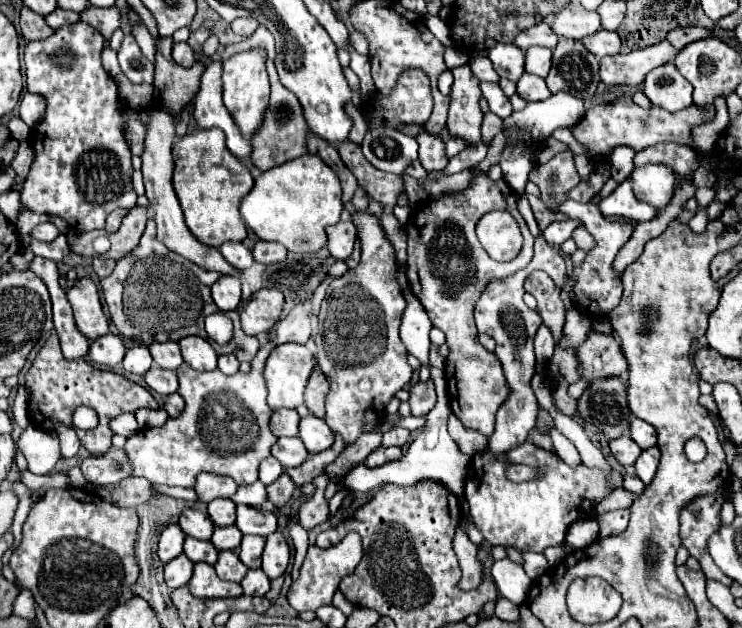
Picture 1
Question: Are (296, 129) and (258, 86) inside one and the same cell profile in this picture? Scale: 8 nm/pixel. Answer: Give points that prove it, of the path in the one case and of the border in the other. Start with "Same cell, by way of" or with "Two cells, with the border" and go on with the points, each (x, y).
Two cells, with the border (251, 140), (261, 130), (261, 126), (265, 122), (269, 96), (271, 95), (271, 83), (269, 82), (269, 75), (265, 64), (267, 58)

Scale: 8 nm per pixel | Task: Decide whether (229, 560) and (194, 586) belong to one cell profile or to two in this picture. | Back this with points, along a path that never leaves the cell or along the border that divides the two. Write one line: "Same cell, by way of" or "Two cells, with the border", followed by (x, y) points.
Two cells, with the border (214, 566), (216, 573), (218, 574), (218, 577), (220, 577), (220, 579), (223, 579), (224, 581), (233, 581), (236, 583), (240, 583)

